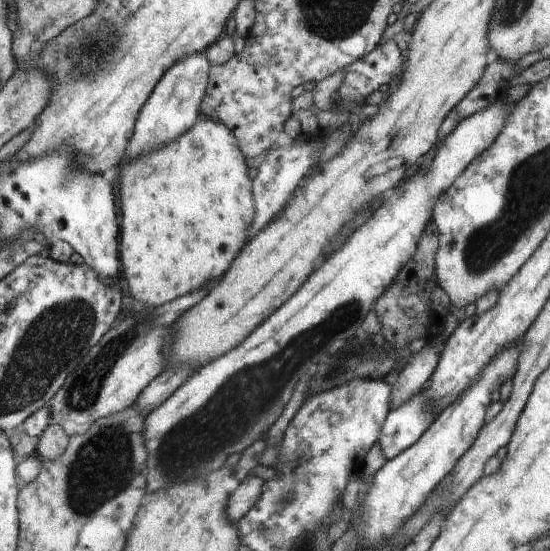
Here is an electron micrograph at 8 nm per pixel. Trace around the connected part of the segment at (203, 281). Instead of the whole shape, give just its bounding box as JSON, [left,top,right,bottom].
[117,117,256,308]

